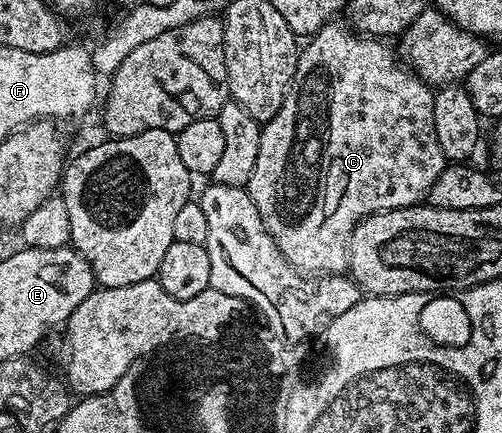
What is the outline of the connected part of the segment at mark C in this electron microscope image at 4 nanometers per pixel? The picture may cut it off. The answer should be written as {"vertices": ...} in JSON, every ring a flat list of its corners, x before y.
{"vertices":[[331,21,325,23,315,35,309,36,310,43,298,52,298,64,294,80,290,82,288,93,276,113,263,126,260,137,260,153,256,156,256,166,252,177,246,182,247,193,252,197,260,219,268,233,276,241,280,253,296,270,310,277,329,277,347,270,350,262,350,238,361,219,367,219,381,211,395,211,405,207,419,206,429,196,432,185,440,173,447,167,448,161,442,156,440,141,436,141,436,121,434,120,434,91,429,85,415,75,401,58,389,47,389,42,378,37,367,37,353,29,345,22]]}

